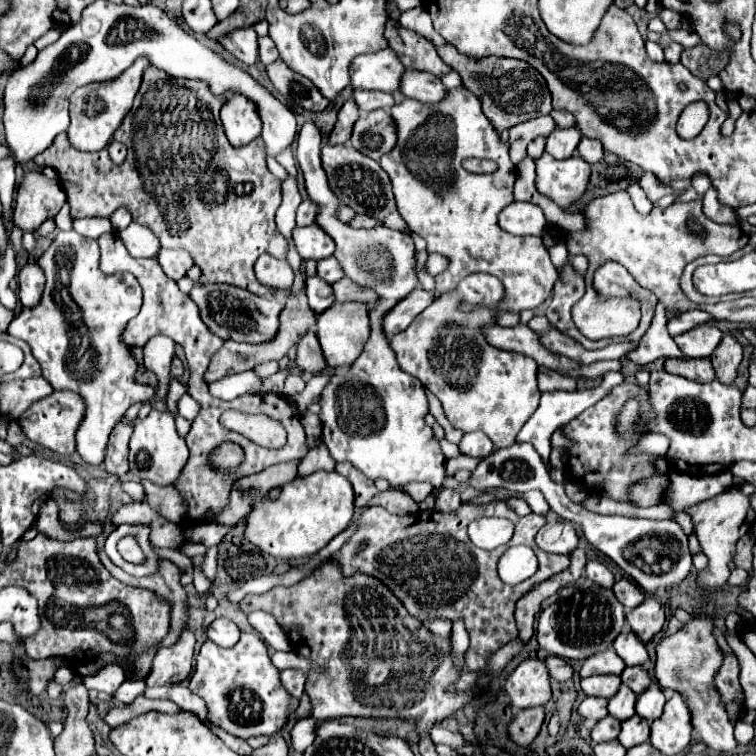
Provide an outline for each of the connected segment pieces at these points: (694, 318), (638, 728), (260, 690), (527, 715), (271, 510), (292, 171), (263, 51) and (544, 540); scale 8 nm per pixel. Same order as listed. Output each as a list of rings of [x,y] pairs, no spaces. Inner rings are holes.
[[[691,309],[691,311],[685,311],[681,315],[675,315],[667,321],[667,331],[671,337],[675,335],[681,335],[701,323],[707,323],[711,319],[711,315],[705,315],[705,311],[699,311],[699,309]]]
[[[633,715],[631,719],[621,723],[621,733],[619,733],[619,743],[629,749],[633,745],[649,741],[649,721],[641,719],[639,715]]]
[[[243,633],[241,641],[231,648],[218,647],[207,639],[197,655],[195,671],[189,677],[189,689],[205,699],[209,721],[241,739],[279,733],[299,705],[299,701],[283,689],[279,671],[271,665],[267,647],[255,633]],[[249,693],[261,703],[261,709],[255,713],[251,711]]]
[[[533,707],[533,709],[521,709],[513,721],[509,723],[509,735],[511,739],[521,745],[527,747],[533,743],[533,739],[539,735],[539,729],[543,725],[545,713],[543,707]]]
[[[317,471],[313,475],[309,475],[307,479],[297,479],[291,481],[283,487],[279,499],[269,501],[267,497],[255,501],[251,505],[251,513],[249,513],[249,521],[247,521],[247,529],[245,529],[245,537],[261,547],[265,553],[279,557],[279,559],[307,559],[313,557],[317,551],[321,551],[335,535],[339,535],[341,531],[345,531],[351,521],[353,521],[353,513],[355,513],[355,493],[351,487],[351,481],[335,471],[327,473],[327,471]]]
[[[291,148],[281,152],[276,159],[288,174],[297,179],[297,166]]]
[[[259,37],[259,59],[263,65],[271,65],[279,59],[277,47],[271,37]]]
[[[549,521],[545,527],[537,533],[535,543],[539,549],[553,553],[553,555],[569,555],[577,549],[579,537],[575,533],[575,527],[569,521]]]

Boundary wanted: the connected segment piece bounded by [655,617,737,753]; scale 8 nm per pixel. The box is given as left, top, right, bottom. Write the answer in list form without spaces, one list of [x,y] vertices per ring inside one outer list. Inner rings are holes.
[[[695,617],[685,623],[681,631],[663,639],[657,645],[655,677],[659,679],[661,687],[681,691],[693,715],[693,727],[709,749],[717,753],[733,753],[737,747],[737,741],[733,737],[733,725],[729,723],[727,711],[721,707],[721,701],[715,695],[717,691],[713,691],[713,675],[717,673],[717,665],[721,665],[721,651],[711,631],[713,623],[707,617]]]

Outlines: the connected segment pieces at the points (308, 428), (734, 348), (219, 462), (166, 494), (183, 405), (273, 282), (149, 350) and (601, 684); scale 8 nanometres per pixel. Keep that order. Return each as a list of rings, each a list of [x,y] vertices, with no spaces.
[[[305,411],[301,423],[305,427],[305,433],[307,433],[307,439],[309,439],[309,447],[315,447],[317,443],[321,443],[321,421],[319,421],[319,417],[315,413],[311,413],[311,411]]]
[[[725,333],[721,343],[717,345],[717,349],[713,351],[711,361],[713,361],[713,369],[717,373],[717,379],[721,383],[733,383],[737,377],[737,367],[741,363],[739,341],[731,333]]]
[[[223,443],[213,453],[213,461],[215,461],[217,469],[221,469],[221,471],[227,471],[227,469],[235,467],[235,463],[239,463],[241,459],[243,459],[243,451],[235,443]]]
[[[141,481],[147,493],[147,503],[149,507],[153,507],[159,515],[163,515],[165,519],[171,519],[175,523],[183,521],[185,517],[185,507],[181,501],[181,495],[177,493],[175,487],[157,487],[151,481]]]
[[[185,393],[179,401],[179,415],[183,415],[187,421],[193,421],[197,417],[197,411],[199,411],[197,401]]]
[[[267,253],[257,259],[255,275],[267,287],[277,287],[277,289],[289,289],[295,279],[295,271],[285,259],[275,259]]]
[[[155,335],[153,339],[147,341],[147,345],[143,348],[143,363],[146,369],[153,371],[159,377],[159,391],[157,391],[157,399],[165,399],[167,397],[167,381],[165,381],[165,365],[171,363],[173,355],[175,355],[175,343],[169,337],[159,337]]]
[[[591,675],[581,679],[581,689],[585,695],[595,695],[595,697],[613,697],[619,691],[621,677],[617,675]]]

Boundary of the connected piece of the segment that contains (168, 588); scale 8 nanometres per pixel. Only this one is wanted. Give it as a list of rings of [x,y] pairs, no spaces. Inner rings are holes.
[[[157,549],[157,553],[169,561],[161,563],[161,573],[157,573],[153,577],[145,577],[143,587],[161,595],[171,605],[169,633],[159,643],[163,647],[169,647],[179,639],[181,627],[187,627],[187,595],[179,583],[179,575],[193,573],[193,563],[185,555],[183,557],[169,555],[169,549]]]

